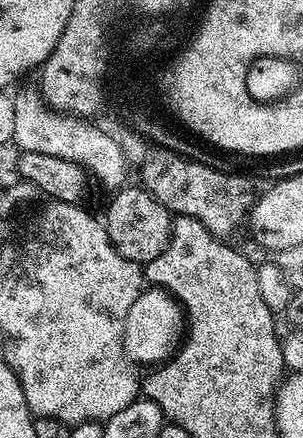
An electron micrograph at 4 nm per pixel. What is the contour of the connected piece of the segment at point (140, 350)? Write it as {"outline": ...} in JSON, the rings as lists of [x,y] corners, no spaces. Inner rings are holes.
{"outline":[[[147,287],[139,292],[133,305],[125,313],[120,327],[120,358],[132,372],[136,383],[142,384],[142,365],[164,362],[170,353],[178,350],[185,331],[185,313],[178,300],[168,294],[166,288]]]}

